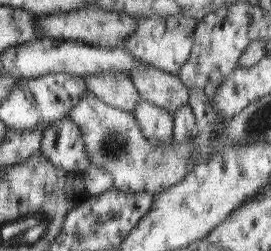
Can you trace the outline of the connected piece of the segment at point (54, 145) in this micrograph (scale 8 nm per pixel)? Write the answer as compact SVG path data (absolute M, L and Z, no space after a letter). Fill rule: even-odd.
M69 118L43 129L41 153L54 165L65 171L83 173L92 166L79 127Z

